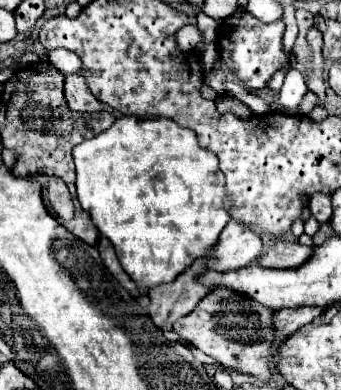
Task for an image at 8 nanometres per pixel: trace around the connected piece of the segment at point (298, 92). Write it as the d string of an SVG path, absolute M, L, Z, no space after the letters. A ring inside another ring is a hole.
M289 70L287 78L283 82L283 88L279 92L279 102L283 106L283 112L297 114L297 106L299 106L301 98L305 96L305 92L307 92L307 86L305 86L303 76L297 70Z

